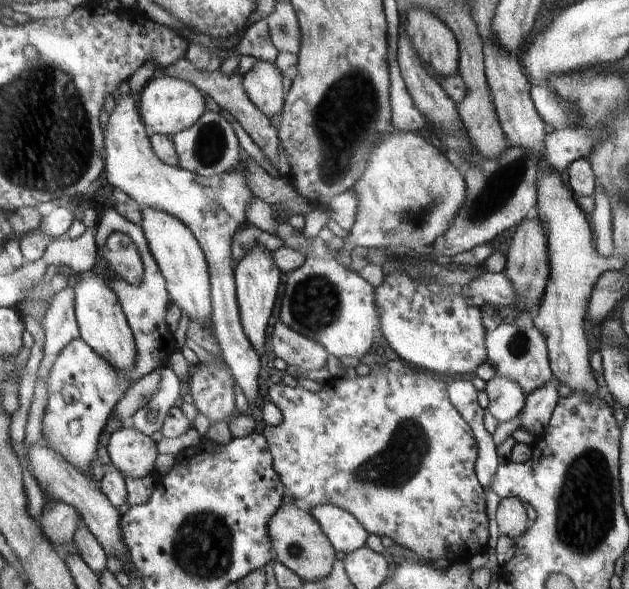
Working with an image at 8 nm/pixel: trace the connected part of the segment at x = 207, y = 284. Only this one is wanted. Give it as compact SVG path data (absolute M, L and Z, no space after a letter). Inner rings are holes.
M144 207L143 227L150 241L154 256L169 281L172 302L178 305L190 321L214 322L213 275L209 258L197 234L181 218L165 210Z

